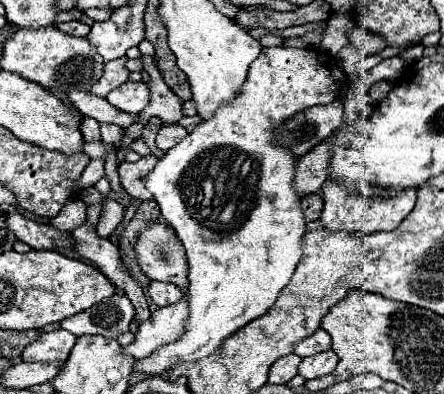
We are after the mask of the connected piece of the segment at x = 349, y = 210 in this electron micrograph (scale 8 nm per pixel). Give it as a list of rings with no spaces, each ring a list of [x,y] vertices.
[[[325,180],[323,200],[325,200],[325,206],[323,206],[321,222],[323,222],[325,230],[329,230],[329,232],[361,232],[361,230],[373,232],[375,230],[373,222],[377,222],[377,230],[397,228],[401,224],[401,220],[413,210],[417,192],[405,190],[395,198],[371,198],[371,196],[363,196],[363,194],[347,194],[333,180]]]

